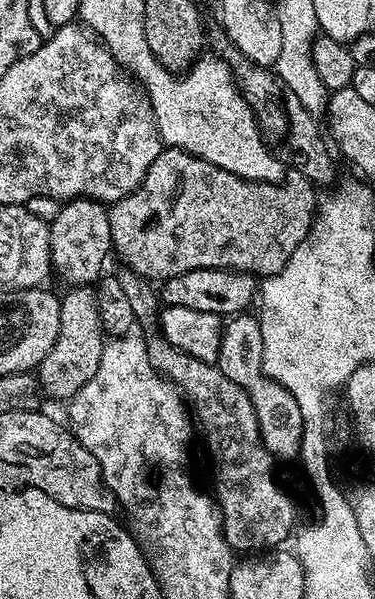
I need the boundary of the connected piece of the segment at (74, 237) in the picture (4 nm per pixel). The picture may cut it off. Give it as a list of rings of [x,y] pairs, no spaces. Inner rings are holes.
[[[71,198],[62,202],[60,216],[48,225],[53,273],[59,274],[67,287],[97,283],[103,277],[106,257],[111,257],[114,245],[109,209],[94,198]]]

